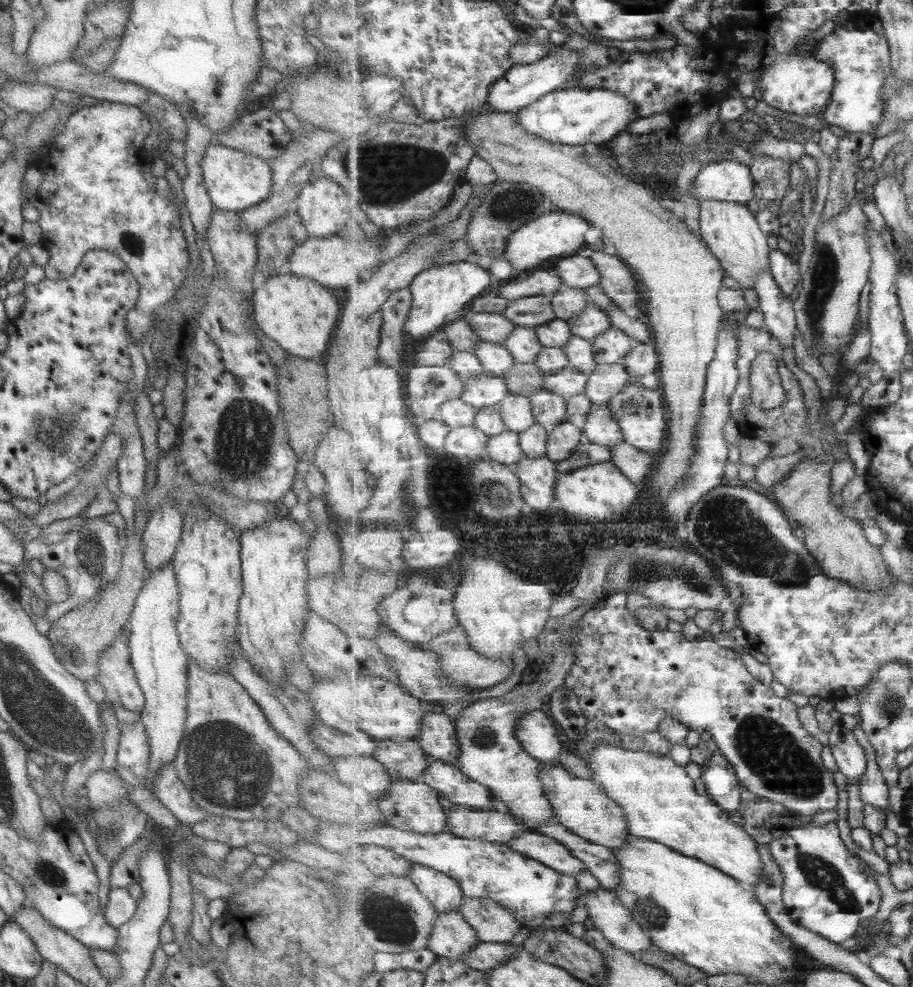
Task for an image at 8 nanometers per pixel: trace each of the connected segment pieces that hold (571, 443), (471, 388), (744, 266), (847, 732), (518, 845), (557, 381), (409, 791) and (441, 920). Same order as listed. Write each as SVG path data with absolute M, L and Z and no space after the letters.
M568 421L550 429L550 439L548 439L550 460L557 463L564 462L574 455L574 451L585 441L587 441L585 430L578 428L572 422Z
M489 373L468 381L466 386L467 389L462 399L477 409L501 406L512 393L505 378L499 378Z
M704 200L701 205L701 234L708 242L710 250L722 261L727 274L742 288L755 289L761 274L773 268L773 250L768 244L768 236L760 228L756 214L747 205L736 202Z
M838 721L830 732L830 747L836 758L839 770L846 777L848 787L861 785L869 769L866 747L859 740L855 729L848 729Z
M527 830L519 834L514 841L506 843L506 846L548 867L554 867L554 870L559 870L562 874L580 876L584 870L589 868L580 858L576 858L570 852L568 846L550 837L544 833Z
M571 366L557 374L546 376L545 388L568 399L581 394L586 395L588 385L590 385L590 376Z
M394 779L392 789L388 789L388 793L378 799L376 804L392 827L418 834L438 834L448 832L448 813L440 798L440 792L428 784L409 779Z
M462 912L442 913L435 921L429 948L440 957L464 961L481 944L481 938Z

